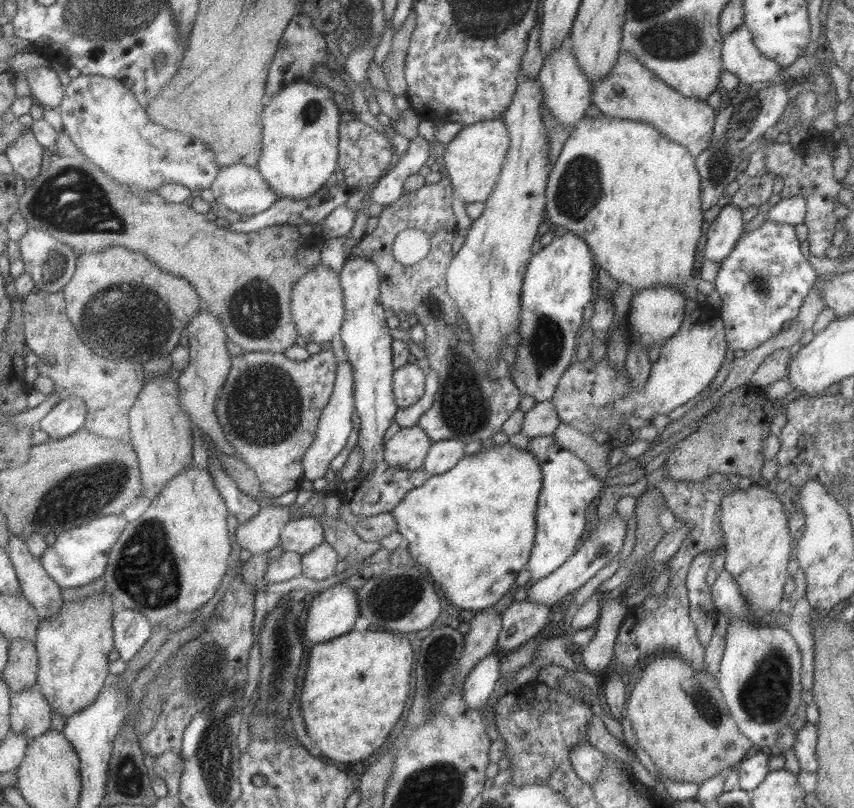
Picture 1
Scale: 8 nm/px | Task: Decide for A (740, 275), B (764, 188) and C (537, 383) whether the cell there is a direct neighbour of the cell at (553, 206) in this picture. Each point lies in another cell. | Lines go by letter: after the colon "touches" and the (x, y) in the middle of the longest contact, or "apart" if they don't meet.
A: apart
B: apart
C: touches (584, 243)

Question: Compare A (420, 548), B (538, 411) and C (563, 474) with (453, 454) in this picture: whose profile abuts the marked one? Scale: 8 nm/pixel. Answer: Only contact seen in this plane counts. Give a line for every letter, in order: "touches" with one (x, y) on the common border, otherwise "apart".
A: touches (447, 469)
B: apart
C: apart

